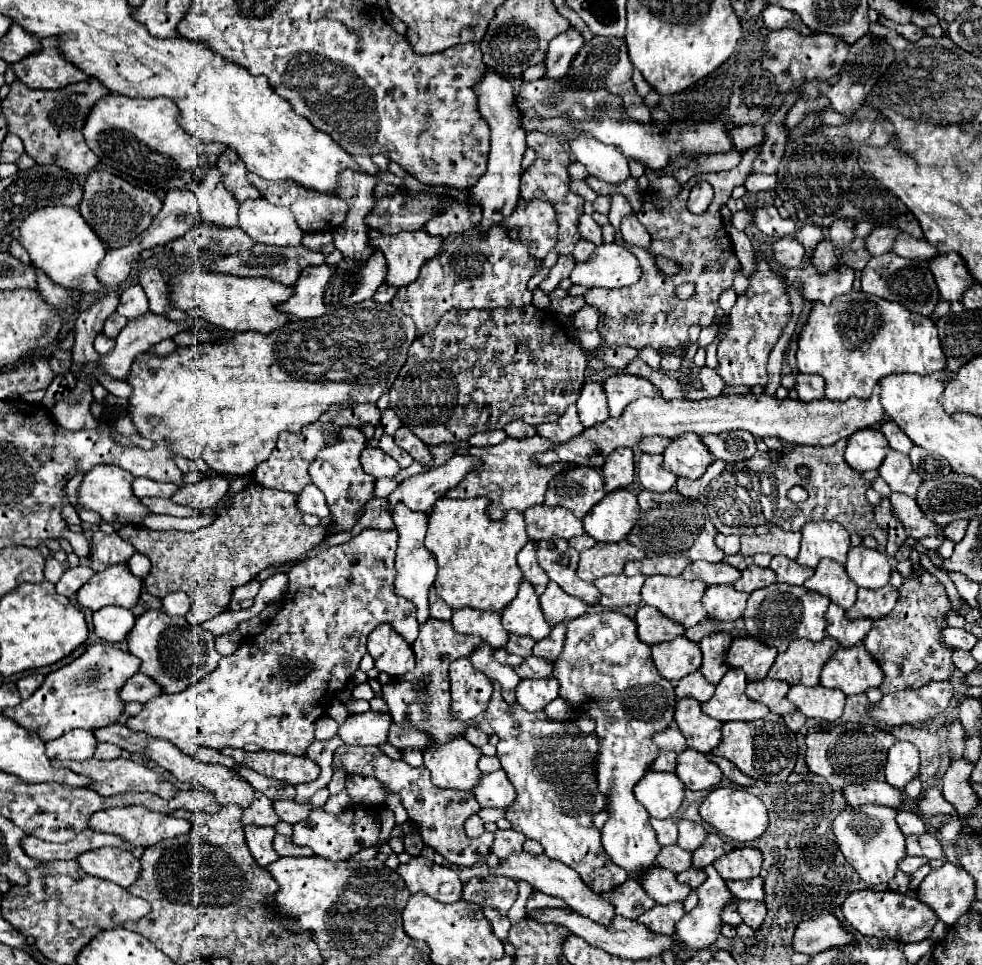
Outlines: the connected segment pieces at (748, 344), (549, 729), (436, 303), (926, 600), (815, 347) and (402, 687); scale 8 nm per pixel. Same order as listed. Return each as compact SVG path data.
M755 252L757 272L749 276L749 286L745 294L737 296L735 306L729 314L729 328L719 344L719 366L717 374L725 384L747 384L765 386L767 384L767 356L781 336L783 326L789 322L791 304L785 292L785 274L769 268L763 252Z
M493 684L493 688L485 718L499 736L497 752L501 768L517 792L505 818L511 822L513 830L537 840L549 858L577 870L583 882L595 892L613 892L629 878L629 874L605 856L601 834L591 824L593 814L601 812L607 804L607 800L599 796L593 778L593 764L597 758L595 734L579 732L573 722L549 722L543 714L529 714L519 704L507 704L499 684Z
M493 224L485 236L481 236L479 226L471 232L449 234L443 240L443 250L421 268L415 282L397 290L391 304L413 318L419 334L431 332L449 310L529 306L531 290L527 282L543 264L543 260L529 254L531 248L535 248L533 242L513 242L503 224Z
M915 564L913 570L917 572L919 580L913 582L905 582L899 588L899 600L893 608L893 612L889 612L889 616L883 616L881 620L873 622L873 628L869 630L867 638L865 638L865 648L869 650L869 654L879 662L885 678L881 684L881 692L883 694L893 694L899 690L907 690L907 688L921 688L923 684L929 684L933 680L949 680L953 676L953 662L951 662L951 650L945 648L939 630L945 628L945 612L951 610L951 604L947 600L945 588L943 584L937 582L935 576L931 576L929 572L923 570L921 564Z
M855 290L835 298L829 306L815 304L797 348L799 372L823 376L825 398L839 402L851 396L867 400L873 386L889 374L933 374L943 370L945 362L937 326L929 316L909 312L897 302Z
M429 618L421 628L419 636L413 642L413 652L417 658L417 666L413 674L405 674L393 678L391 684L383 686L383 700L389 706L393 722L413 722L413 724L429 724L429 734L433 742L429 746L439 746L449 742L455 736L461 736L465 730L463 722L453 722L449 716L449 664L457 658L469 658L479 646L481 636L461 636L453 632L449 622Z

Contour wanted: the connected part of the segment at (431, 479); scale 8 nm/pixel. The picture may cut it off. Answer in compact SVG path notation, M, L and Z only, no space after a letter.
M453 456L447 464L433 468L429 472L411 476L407 480L403 480L395 492L391 492L387 496L389 504L387 504L387 512L393 512L393 508L403 502L407 508L421 508L423 512L431 510L433 504L445 496L447 490L455 488L461 478L473 470L473 466L477 466L475 458L471 456Z

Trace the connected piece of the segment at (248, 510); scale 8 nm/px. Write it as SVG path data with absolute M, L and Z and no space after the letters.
M251 480L241 492L231 494L227 504L219 506L215 520L205 528L195 532L155 532L127 524L117 534L151 560L151 572L143 582L147 592L157 598L165 598L171 592L187 592L193 602L187 620L201 626L209 616L227 610L231 590L247 584L273 562L307 554L323 540L325 528L311 528L303 522L297 494L263 488Z

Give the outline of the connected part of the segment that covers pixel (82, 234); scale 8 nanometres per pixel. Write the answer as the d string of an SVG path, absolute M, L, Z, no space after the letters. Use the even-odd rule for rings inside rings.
M51 206L33 212L19 226L19 242L29 252L31 264L41 268L57 286L75 288L79 292L97 292L101 288L95 272L107 250L83 216L79 216L77 208Z

